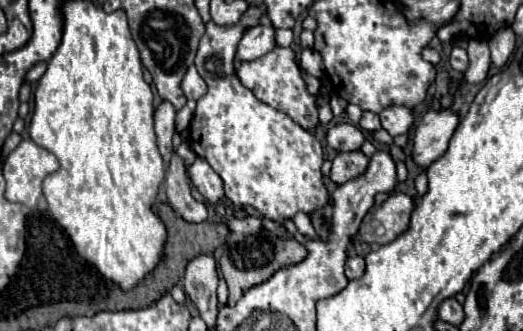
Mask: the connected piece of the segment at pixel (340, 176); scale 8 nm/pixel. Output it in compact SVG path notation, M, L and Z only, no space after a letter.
M351 151L351 153L339 153L333 159L333 169L331 169L331 181L341 185L347 183L355 177L361 177L367 169L369 159L361 151Z

